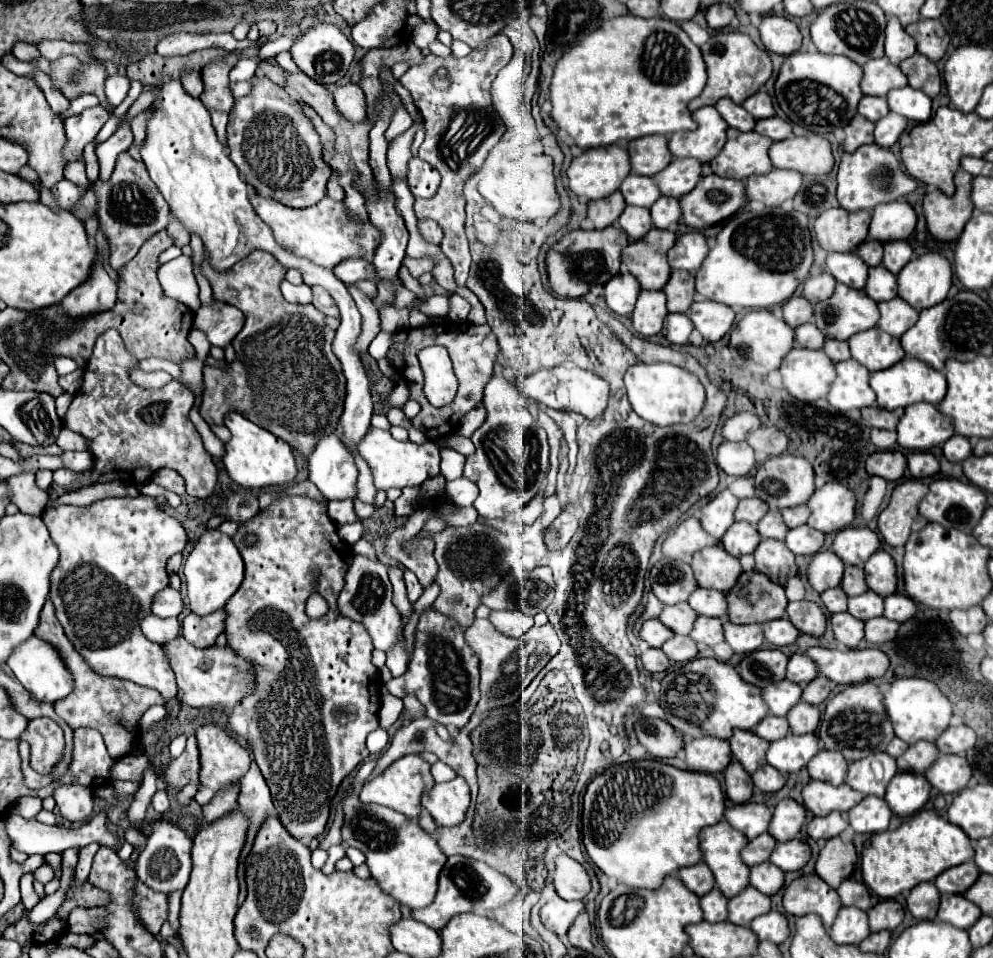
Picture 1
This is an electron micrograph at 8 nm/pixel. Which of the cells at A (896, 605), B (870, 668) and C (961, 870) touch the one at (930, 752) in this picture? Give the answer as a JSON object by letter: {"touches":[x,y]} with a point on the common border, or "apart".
{"A":"apart","B":"apart","C":"apart"}

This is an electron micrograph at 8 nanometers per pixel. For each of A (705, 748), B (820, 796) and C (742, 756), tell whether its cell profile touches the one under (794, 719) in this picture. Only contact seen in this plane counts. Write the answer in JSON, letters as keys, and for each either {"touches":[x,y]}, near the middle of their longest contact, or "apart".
{"A":"apart","B":"apart","C":"apart"}

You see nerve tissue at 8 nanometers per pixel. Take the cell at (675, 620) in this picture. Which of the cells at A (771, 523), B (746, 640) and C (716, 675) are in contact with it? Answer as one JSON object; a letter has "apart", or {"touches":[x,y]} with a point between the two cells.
{"A":"apart","B":"apart","C":"apart"}

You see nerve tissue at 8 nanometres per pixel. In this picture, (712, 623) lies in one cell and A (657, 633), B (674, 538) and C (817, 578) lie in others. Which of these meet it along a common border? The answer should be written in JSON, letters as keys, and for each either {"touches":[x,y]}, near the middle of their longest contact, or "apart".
{"A":"apart","B":"apart","C":"apart"}

